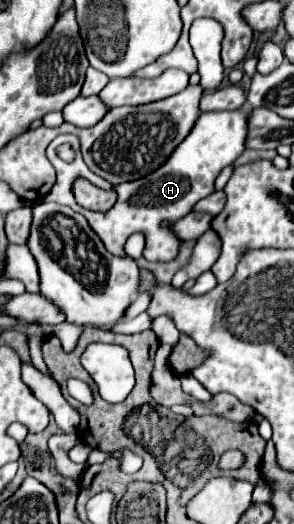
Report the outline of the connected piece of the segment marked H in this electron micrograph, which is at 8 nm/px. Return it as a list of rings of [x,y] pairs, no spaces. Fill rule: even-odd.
[[[239,108],[235,112],[207,112],[201,114],[197,118],[197,122],[193,124],[191,132],[187,134],[187,138],[179,144],[179,148],[175,148],[175,152],[171,154],[171,158],[167,160],[167,164],[163,164],[163,168],[151,172],[151,176],[145,176],[143,180],[135,180],[135,182],[123,182],[123,184],[109,184],[107,180],[95,176],[87,164],[81,158],[79,152],[79,138],[71,136],[71,134],[63,134],[57,136],[49,148],[47,148],[47,158],[51,160],[51,164],[57,170],[57,182],[51,188],[51,192],[47,194],[47,200],[57,202],[57,204],[65,204],[69,208],[73,208],[75,212],[83,214],[89,222],[89,226],[93,228],[95,234],[99,234],[101,242],[105,244],[105,248],[119,258],[125,258],[125,240],[133,234],[133,232],[145,232],[145,258],[149,262],[171,262],[181,248],[181,240],[177,238],[175,232],[169,232],[167,226],[163,226],[161,222],[169,222],[175,224],[177,220],[181,220],[183,216],[187,216],[193,206],[215,192],[215,178],[219,176],[219,172],[227,166],[233,164],[243,148],[243,140],[247,136],[247,108]],[[61,144],[71,144],[71,148],[75,150],[75,160],[73,162],[65,162],[57,156],[57,146]],[[75,178],[87,178],[91,184],[95,184],[97,188],[103,190],[115,190],[117,192],[117,202],[113,204],[111,210],[107,212],[91,212],[81,208],[73,194],[71,194],[71,182]]]

